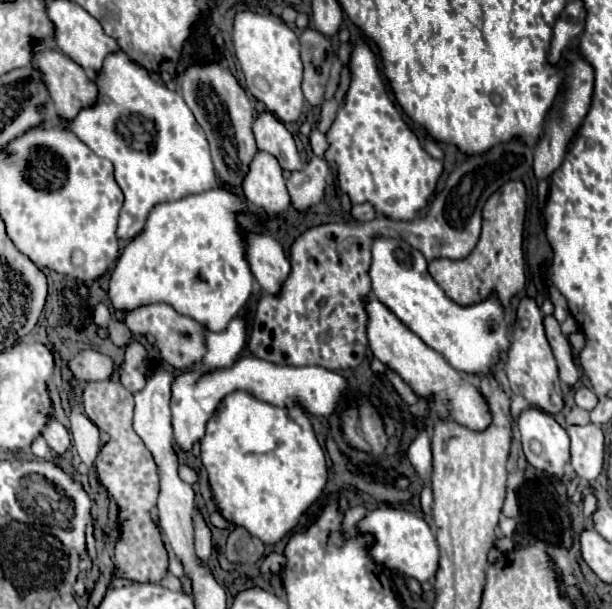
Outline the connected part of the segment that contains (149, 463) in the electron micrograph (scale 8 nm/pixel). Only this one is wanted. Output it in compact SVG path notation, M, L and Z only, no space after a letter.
M132 432L110 436L98 450L96 472L108 496L118 504L118 538L114 544L114 578L136 580L142 584L160 584L168 574L168 552L164 546L162 528L152 518L152 508L158 500L156 464L140 436Z

